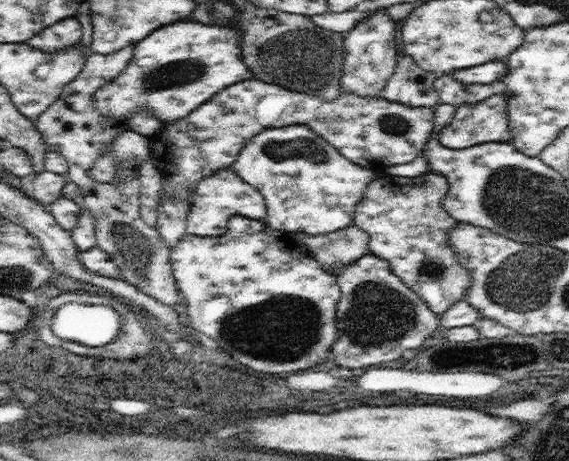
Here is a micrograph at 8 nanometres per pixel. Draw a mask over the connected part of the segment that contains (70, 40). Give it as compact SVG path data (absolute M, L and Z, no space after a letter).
M67 17L44 28L26 43L43 52L64 52L81 40L81 25L76 17Z

